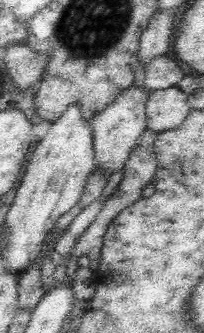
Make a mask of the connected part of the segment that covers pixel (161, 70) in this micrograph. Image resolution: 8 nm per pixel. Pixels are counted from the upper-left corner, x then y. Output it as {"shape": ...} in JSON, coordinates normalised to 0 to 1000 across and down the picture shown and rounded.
{"shape":[[[779,168],[721,192],[701,258],[730,273],[809,270],[863,255],[902,225],[848,177]]]}

